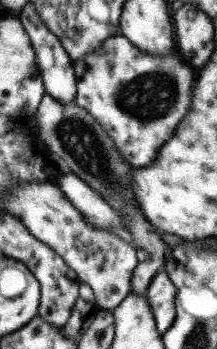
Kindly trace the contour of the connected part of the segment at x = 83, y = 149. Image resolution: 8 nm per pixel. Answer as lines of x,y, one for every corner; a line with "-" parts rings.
47,93
39,101
34,119
37,124
35,135
55,155
55,159
65,169
78,176
85,184
95,189
104,201
119,211
121,220
130,232
131,238
137,249
148,252
149,259
138,262
133,269
130,280
130,294
144,294
151,277
163,269
165,257
169,252
168,246
160,239
158,231
150,226
150,223
138,209
134,194
130,189
128,180
131,164
125,162
117,149
113,146
112,138
107,136
105,129
97,124
90,114
79,108
72,100
67,105
62,105
58,100
51,98

